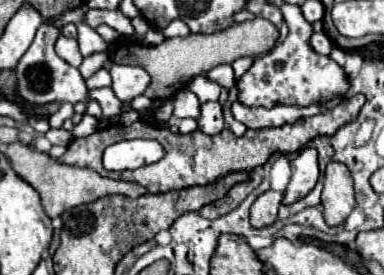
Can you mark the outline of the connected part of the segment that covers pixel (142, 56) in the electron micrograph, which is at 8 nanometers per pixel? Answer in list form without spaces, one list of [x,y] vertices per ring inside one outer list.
[[[252,19],[246,23],[238,23],[238,25],[230,25],[222,31],[216,33],[192,33],[188,37],[178,37],[178,39],[166,39],[164,43],[156,45],[156,47],[146,47],[146,45],[138,45],[138,43],[128,43],[126,45],[126,55],[124,55],[124,45],[116,49],[116,53],[112,55],[112,61],[118,65],[138,65],[144,67],[150,77],[152,83],[146,91],[148,99],[170,99],[176,91],[180,91],[182,87],[188,85],[188,81],[200,73],[206,73],[210,69],[214,69],[216,65],[222,63],[232,63],[240,57],[258,57],[268,53],[274,43],[278,39],[278,29],[272,27],[272,23],[268,23],[266,19]]]

